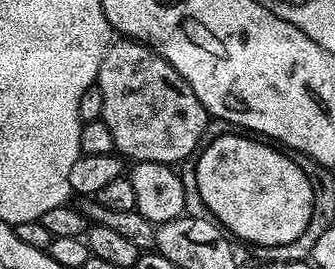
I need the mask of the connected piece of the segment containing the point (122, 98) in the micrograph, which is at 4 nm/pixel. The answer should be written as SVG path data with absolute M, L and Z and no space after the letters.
M126 37L112 42L101 61L97 85L101 89L103 102L103 117L105 125L109 125L109 133L113 133L115 151L135 163L157 161L158 163L178 164L187 156L194 156L200 146L203 130L209 120L207 110L201 105L197 93L165 61L145 43L137 43L134 39Z

